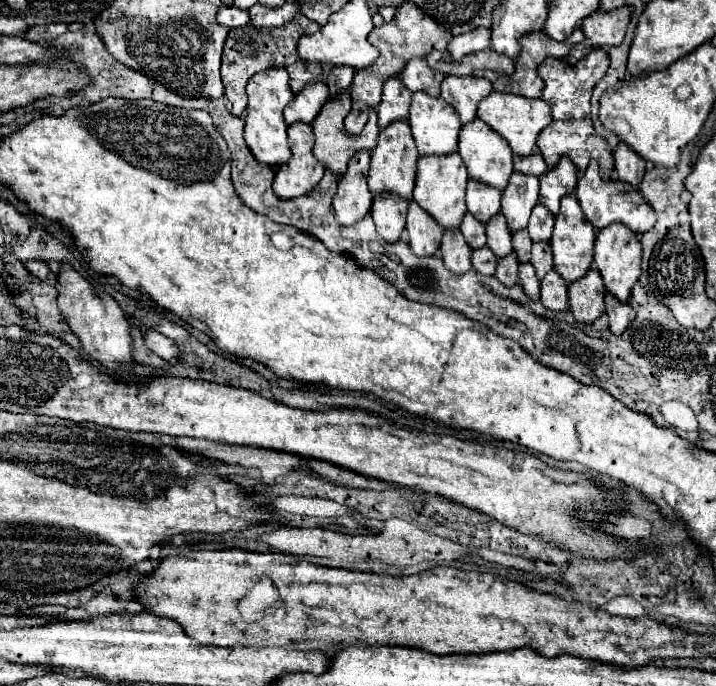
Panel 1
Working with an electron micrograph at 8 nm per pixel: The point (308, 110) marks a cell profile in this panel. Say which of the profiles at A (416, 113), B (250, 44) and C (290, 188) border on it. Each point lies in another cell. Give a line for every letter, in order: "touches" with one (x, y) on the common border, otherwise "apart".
A: apart
B: touches (308, 83)
C: touches (300, 121)

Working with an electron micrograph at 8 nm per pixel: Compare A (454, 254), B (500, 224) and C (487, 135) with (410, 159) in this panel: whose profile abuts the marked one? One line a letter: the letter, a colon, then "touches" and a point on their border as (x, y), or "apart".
A: apart
B: apart
C: apart

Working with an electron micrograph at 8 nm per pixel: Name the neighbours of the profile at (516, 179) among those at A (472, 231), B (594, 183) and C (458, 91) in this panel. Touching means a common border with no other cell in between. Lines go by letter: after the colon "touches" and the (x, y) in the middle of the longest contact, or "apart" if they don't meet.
A: apart
B: apart
C: apart

